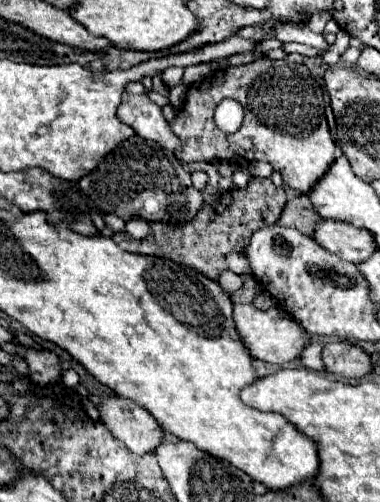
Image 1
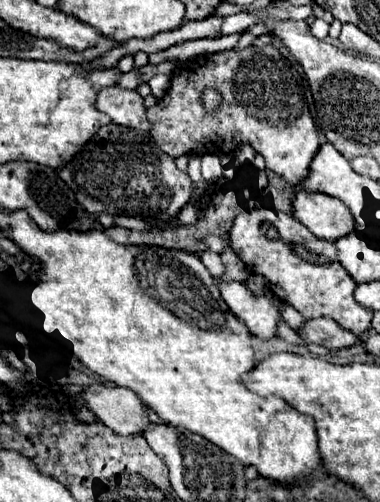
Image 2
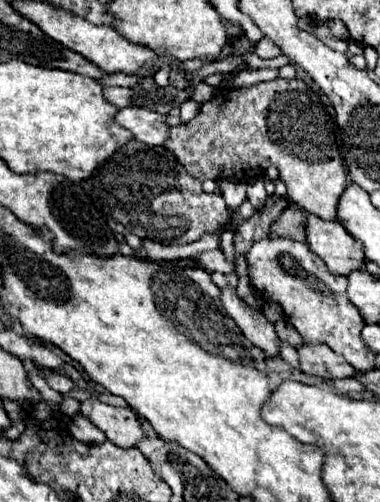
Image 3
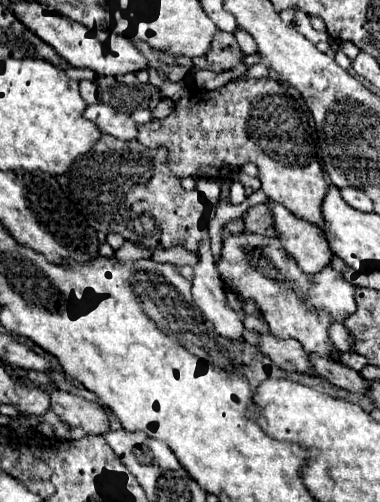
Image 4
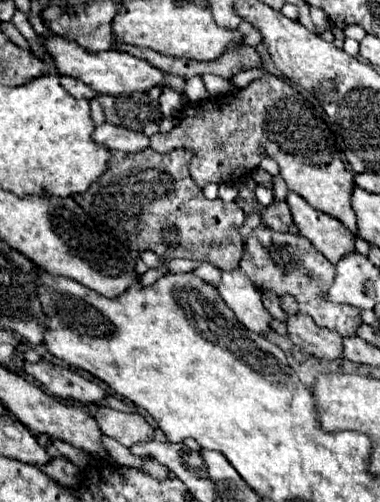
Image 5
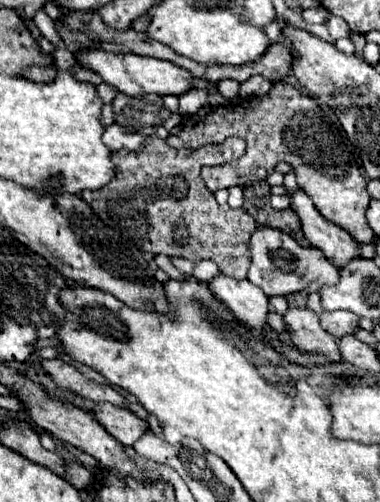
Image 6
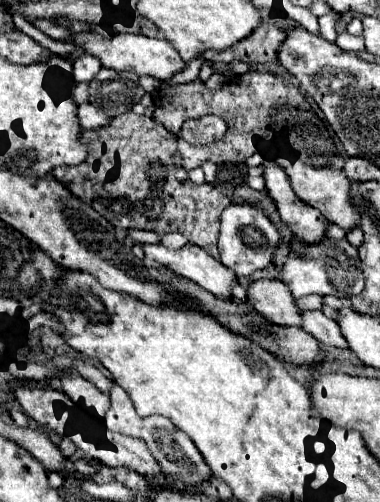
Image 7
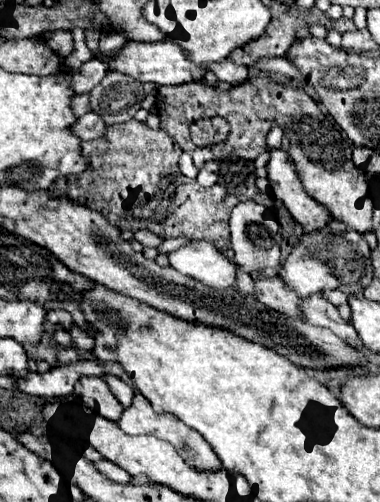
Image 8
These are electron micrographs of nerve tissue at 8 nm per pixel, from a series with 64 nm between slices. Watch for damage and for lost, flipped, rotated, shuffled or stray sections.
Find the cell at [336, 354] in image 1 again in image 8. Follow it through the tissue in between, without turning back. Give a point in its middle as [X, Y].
[272, 292]

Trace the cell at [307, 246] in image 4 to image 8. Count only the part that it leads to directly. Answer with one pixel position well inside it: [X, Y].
[287, 189]

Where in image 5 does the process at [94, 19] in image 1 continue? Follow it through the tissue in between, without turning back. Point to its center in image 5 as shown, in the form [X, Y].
[179, 22]

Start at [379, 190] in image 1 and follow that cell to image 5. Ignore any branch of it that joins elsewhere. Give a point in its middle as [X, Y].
[370, 182]

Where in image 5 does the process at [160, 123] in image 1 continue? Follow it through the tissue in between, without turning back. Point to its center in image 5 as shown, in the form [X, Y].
[106, 135]

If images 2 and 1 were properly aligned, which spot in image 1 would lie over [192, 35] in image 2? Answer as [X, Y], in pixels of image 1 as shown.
[213, 48]

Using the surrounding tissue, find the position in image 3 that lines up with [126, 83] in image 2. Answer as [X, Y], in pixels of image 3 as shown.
[157, 103]

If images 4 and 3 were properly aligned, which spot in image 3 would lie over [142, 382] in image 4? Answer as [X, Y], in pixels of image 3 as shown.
[168, 385]

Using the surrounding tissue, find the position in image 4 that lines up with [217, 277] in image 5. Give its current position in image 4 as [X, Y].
[184, 270]

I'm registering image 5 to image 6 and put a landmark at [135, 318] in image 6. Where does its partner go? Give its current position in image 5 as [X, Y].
[127, 317]

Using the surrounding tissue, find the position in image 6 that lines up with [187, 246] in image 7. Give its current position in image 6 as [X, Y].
[211, 267]

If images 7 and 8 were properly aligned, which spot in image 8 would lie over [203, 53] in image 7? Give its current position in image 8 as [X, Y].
[207, 56]

